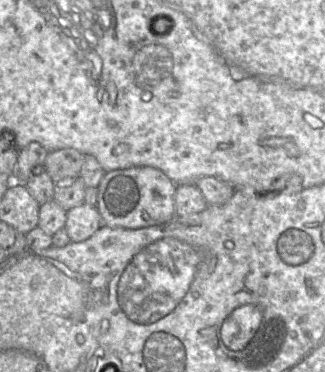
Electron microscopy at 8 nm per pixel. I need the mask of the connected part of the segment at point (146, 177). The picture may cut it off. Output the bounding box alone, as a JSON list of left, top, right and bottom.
[96,166,175,228]

